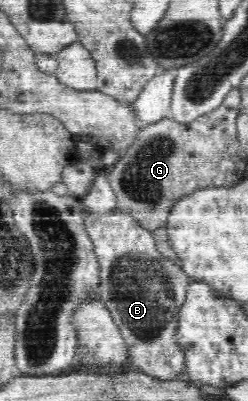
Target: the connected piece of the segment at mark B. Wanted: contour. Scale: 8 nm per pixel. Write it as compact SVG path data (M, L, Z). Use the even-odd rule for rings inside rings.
M83 205L82 214L99 260L100 302L119 328L134 369L162 380L179 378L185 356L179 342L178 313L195 280L179 263L159 251L154 233L145 229L130 211L97 213L91 206Z

